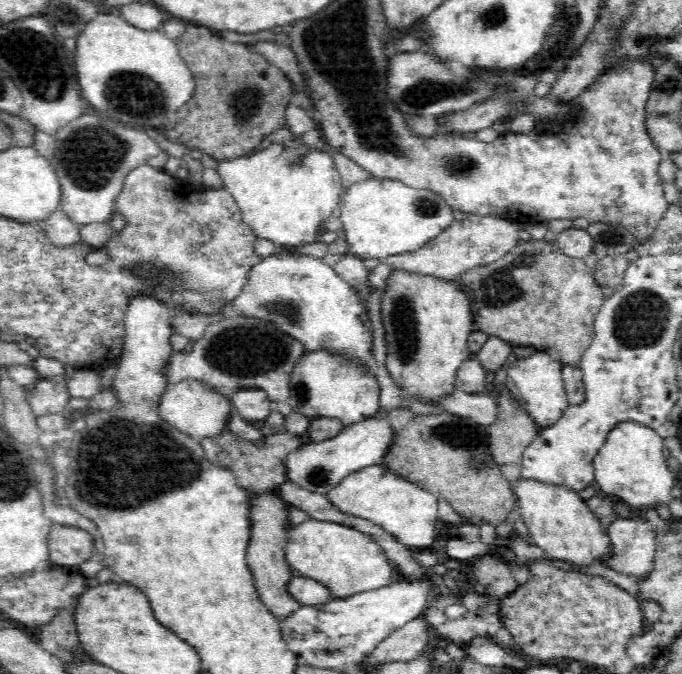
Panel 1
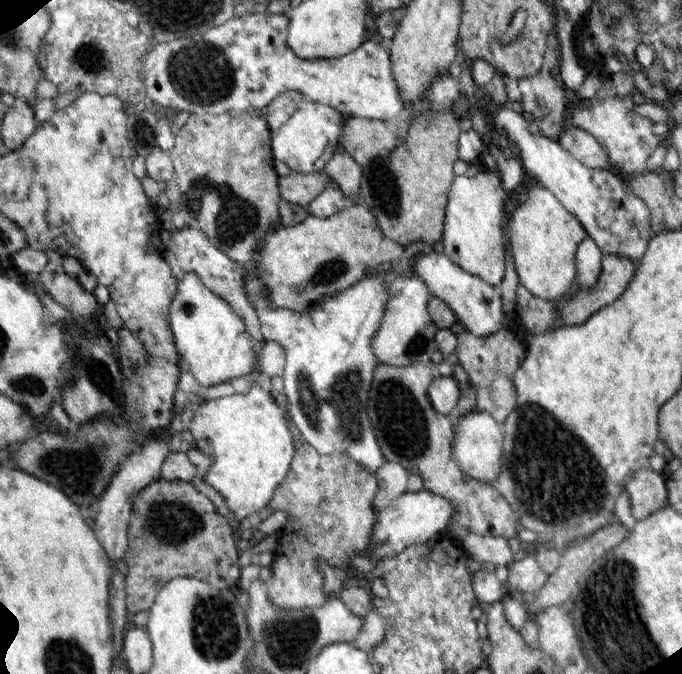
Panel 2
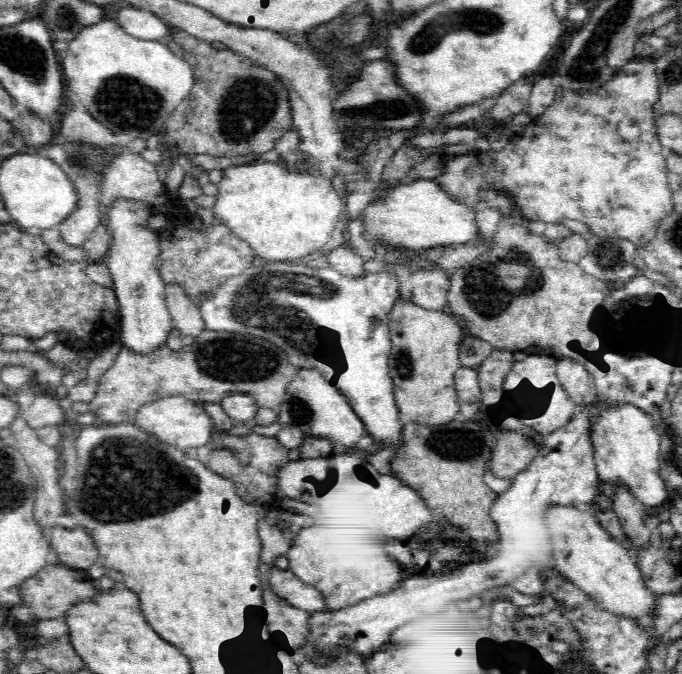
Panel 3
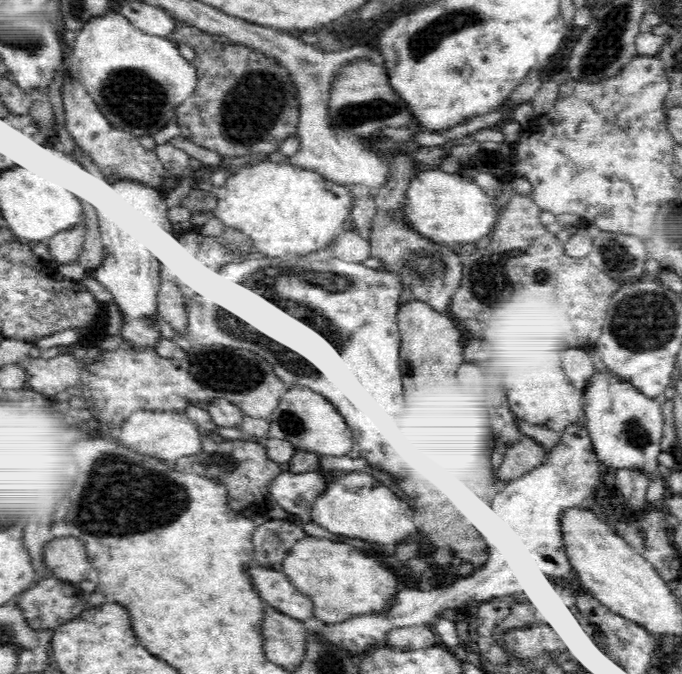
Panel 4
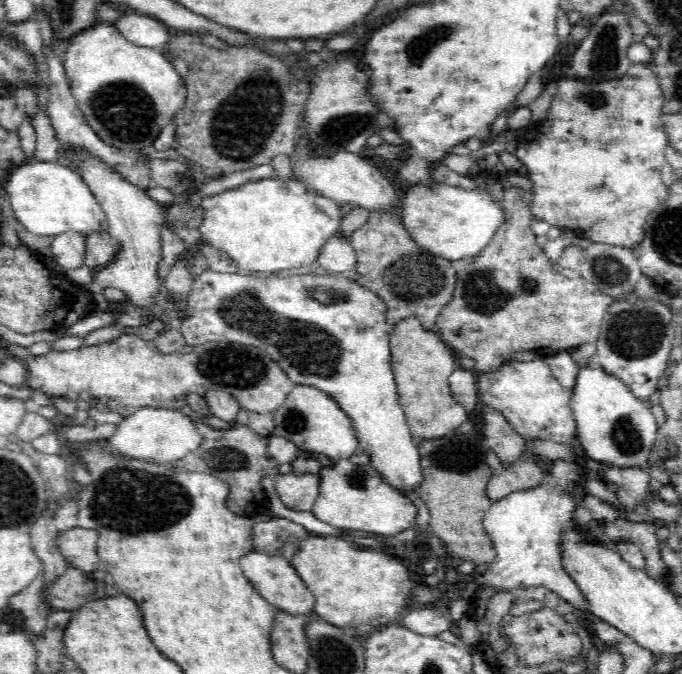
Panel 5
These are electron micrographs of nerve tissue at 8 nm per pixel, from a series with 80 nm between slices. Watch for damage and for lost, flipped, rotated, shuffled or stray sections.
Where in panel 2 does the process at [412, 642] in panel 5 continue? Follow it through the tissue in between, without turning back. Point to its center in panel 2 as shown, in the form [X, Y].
[629, 138]

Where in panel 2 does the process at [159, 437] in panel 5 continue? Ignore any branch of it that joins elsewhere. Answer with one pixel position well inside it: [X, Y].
[476, 447]

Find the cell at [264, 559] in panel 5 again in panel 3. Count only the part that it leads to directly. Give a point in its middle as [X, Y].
[302, 595]

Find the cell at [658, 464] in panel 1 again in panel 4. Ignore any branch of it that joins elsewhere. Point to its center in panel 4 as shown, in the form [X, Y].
[628, 429]

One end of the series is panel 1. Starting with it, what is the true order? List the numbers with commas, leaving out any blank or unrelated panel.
1, 2, 3, 4, 5

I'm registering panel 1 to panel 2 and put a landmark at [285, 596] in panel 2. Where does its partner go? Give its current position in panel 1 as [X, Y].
[131, 176]

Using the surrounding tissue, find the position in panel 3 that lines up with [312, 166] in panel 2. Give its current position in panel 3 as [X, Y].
[508, 383]

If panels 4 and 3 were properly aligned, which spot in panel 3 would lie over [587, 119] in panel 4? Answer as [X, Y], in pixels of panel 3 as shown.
[581, 125]

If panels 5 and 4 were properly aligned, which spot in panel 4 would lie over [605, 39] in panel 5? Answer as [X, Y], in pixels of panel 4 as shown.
[610, 33]

